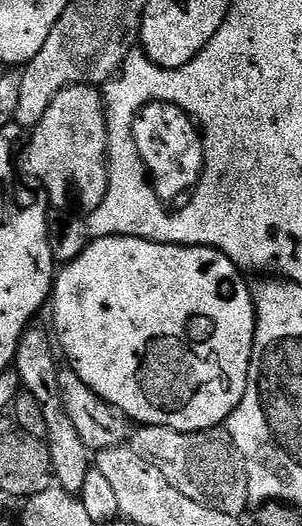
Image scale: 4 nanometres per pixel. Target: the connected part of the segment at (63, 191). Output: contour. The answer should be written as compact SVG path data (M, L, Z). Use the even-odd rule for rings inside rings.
M72 85L59 91L30 137L33 138L29 141L29 169L41 180L48 204L73 215L95 212L99 203L103 203L103 195L107 195L109 182L109 144L102 90L95 85Z

